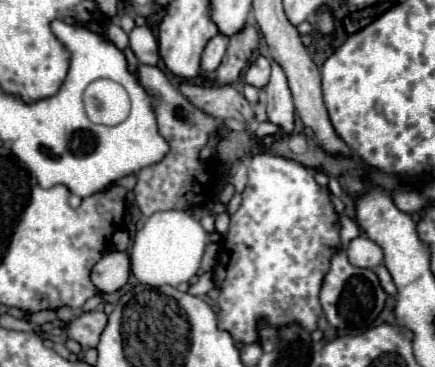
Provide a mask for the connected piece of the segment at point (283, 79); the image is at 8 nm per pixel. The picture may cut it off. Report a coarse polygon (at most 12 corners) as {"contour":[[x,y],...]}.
{"contour":[[271,59],[263,89],[267,115],[283,135],[293,129],[293,101],[283,67]]}

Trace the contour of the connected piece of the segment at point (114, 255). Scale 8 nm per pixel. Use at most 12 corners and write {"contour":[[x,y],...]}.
{"contour":[[111,251],[91,271],[101,295],[129,279],[129,255]]}

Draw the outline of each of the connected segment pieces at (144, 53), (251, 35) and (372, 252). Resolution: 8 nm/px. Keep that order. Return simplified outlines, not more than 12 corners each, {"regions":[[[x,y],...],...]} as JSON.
{"regions":[[[147,25],[129,33],[129,47],[145,65],[157,65],[157,37]],[[247,23],[231,35],[215,71],[217,85],[229,85],[249,65],[259,29]],[[365,235],[349,243],[351,265],[375,269],[381,247]]]}

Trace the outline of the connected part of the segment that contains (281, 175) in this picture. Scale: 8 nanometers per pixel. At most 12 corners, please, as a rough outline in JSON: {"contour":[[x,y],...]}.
{"contour":[[249,163],[219,243],[219,327],[317,329],[339,215],[313,171]]}

